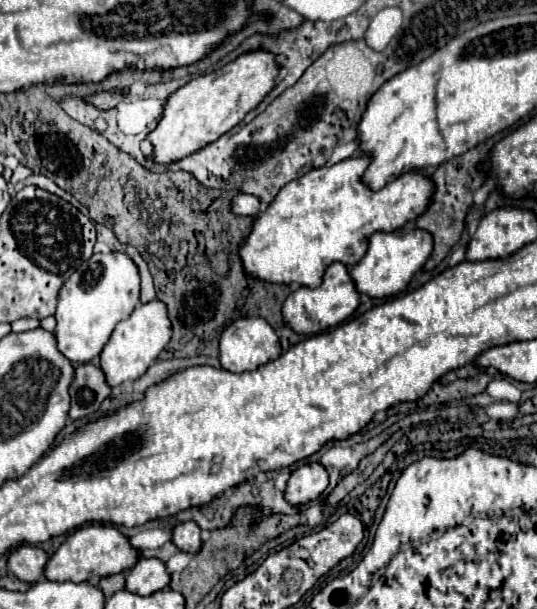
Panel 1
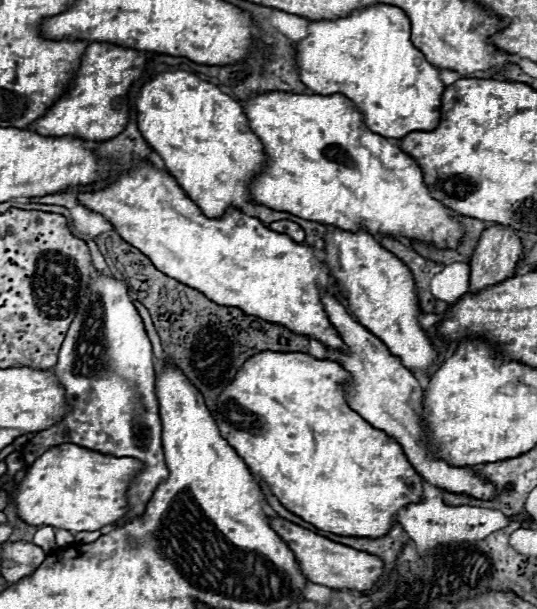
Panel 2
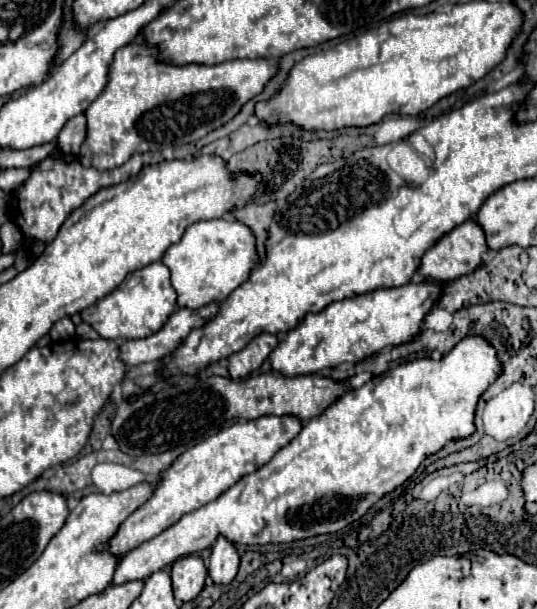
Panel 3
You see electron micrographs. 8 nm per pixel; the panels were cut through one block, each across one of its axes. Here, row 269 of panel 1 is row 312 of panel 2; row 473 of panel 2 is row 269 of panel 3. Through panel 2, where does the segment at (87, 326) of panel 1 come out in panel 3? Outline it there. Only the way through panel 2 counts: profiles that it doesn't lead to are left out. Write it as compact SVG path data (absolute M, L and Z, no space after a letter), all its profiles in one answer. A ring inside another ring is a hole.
M162 262L148 264L144 270L132 272L114 292L100 298L80 312L82 320L90 324L106 340L146 338L158 332L168 316L176 310L176 292L170 284L170 270Z

